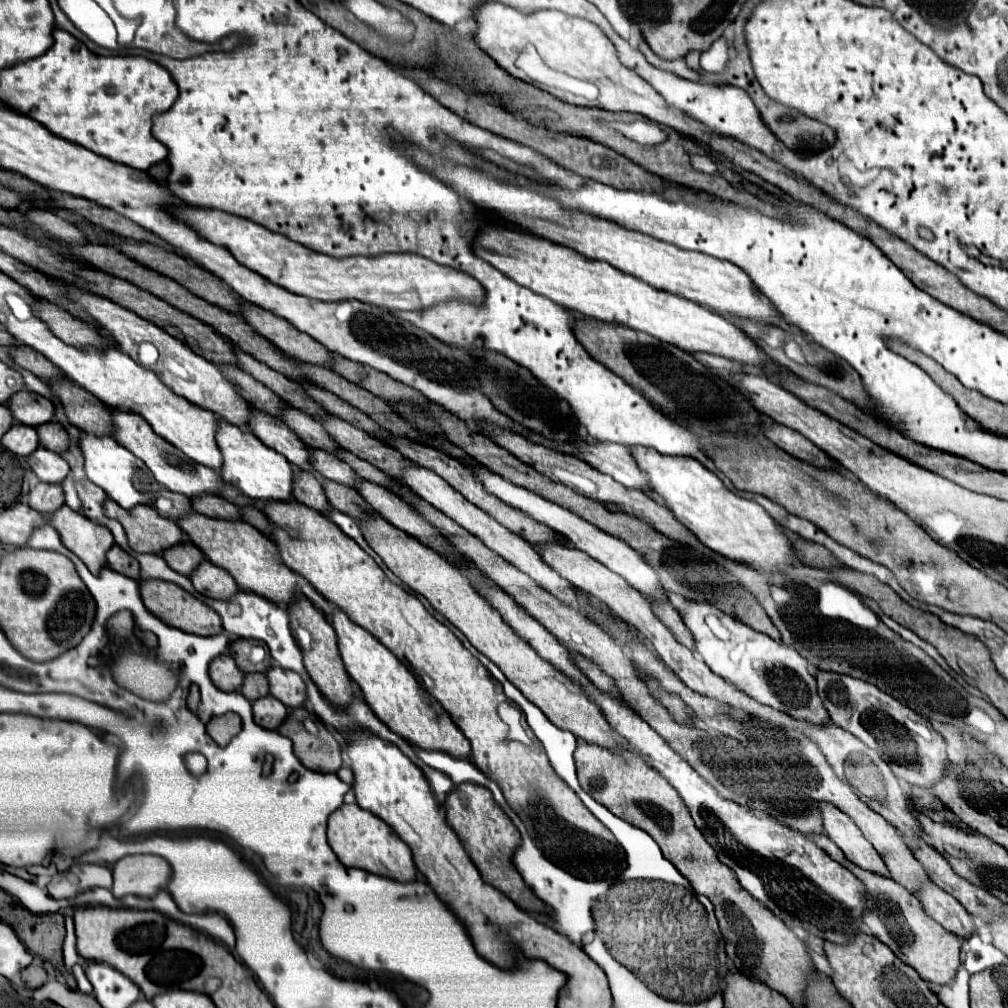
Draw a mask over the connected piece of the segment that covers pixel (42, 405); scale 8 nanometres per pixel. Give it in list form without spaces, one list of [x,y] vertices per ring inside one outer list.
[[[26,389],[14,393],[14,397],[8,399],[6,407],[10,409],[12,417],[18,423],[24,423],[30,427],[38,427],[46,421],[52,421],[52,417],[54,417],[52,401],[42,395],[32,393],[32,391],[26,391]]]

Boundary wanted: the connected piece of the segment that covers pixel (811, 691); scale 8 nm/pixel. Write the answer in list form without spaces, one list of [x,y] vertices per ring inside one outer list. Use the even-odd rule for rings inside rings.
[[[688,601],[680,615],[694,637],[696,653],[716,675],[730,681],[762,705],[770,705],[778,711],[782,709],[796,719],[808,719],[812,723],[828,719],[822,699],[816,693],[816,679],[808,671],[808,661],[794,647],[772,641],[740,621],[734,621],[734,617],[706,601]]]

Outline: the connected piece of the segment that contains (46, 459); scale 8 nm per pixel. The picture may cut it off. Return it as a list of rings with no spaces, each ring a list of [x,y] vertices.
[[[38,447],[32,455],[28,455],[28,465],[44,483],[62,483],[70,471],[68,463],[58,453],[44,447]]]

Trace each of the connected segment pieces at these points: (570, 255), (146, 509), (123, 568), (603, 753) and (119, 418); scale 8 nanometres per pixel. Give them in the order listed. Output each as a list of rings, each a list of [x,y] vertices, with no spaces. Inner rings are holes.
[[[490,225],[476,237],[474,251],[478,257],[486,259],[516,283],[580,315],[650,333],[656,339],[672,343],[684,351],[706,351],[744,365],[752,365],[760,371],[766,369],[774,375],[778,375],[782,369],[776,361],[770,361],[770,357],[766,357],[766,353],[762,353],[758,345],[746,337],[746,333],[742,333],[722,315],[678,295],[658,291],[648,283],[614,269],[604,261],[588,259],[570,247],[522,233],[506,225]]]
[[[106,499],[104,513],[106,517],[112,517],[122,523],[128,537],[128,545],[136,553],[162,553],[184,539],[184,533],[176,525],[176,521],[162,517],[150,505],[122,509],[116,501]]]
[[[114,545],[110,551],[108,551],[108,567],[114,569],[116,573],[122,573],[130,579],[140,579],[140,565],[138,561],[128,555],[124,549],[120,549],[118,545]]]
[[[584,741],[584,747],[578,747],[574,753],[574,761],[582,789],[620,819],[650,833],[664,857],[694,885],[694,891],[710,899],[726,941],[726,953],[736,969],[776,989],[794,1005],[802,1005],[806,977],[814,971],[804,943],[758,899],[750,897],[734,877],[734,871],[718,861],[718,855],[694,825],[690,811],[676,789],[666,783],[658,771],[646,765],[640,755],[634,755],[628,749],[626,753],[610,753],[610,749],[586,745]]]
[[[110,407],[110,415],[112,415],[112,437],[126,447],[128,451],[132,451],[138,459],[142,459],[146,463],[146,467],[154,473],[154,477],[170,491],[182,493],[186,497],[196,497],[198,493],[218,493],[218,487],[222,483],[222,479],[218,477],[216,471],[198,465],[196,461],[190,461],[190,457],[186,457],[180,449],[176,449],[174,445],[170,445],[168,441],[164,441],[160,435],[156,435],[152,431],[152,427],[146,423],[144,417],[140,417],[138,413],[130,413],[130,411],[122,411],[118,407]]]

